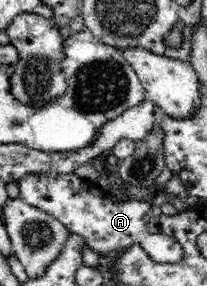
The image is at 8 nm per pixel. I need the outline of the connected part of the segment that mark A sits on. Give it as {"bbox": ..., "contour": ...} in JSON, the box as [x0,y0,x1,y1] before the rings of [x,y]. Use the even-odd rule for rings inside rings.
{"bbox":[17,172,181,262],"contour":[[[44,172],[28,174],[17,182],[19,197],[30,206],[40,208],[59,220],[69,233],[82,236],[85,245],[98,254],[119,254],[129,245],[138,243],[154,259],[161,262],[177,262],[181,259],[181,246],[171,237],[162,234],[151,235],[147,224],[153,217],[152,202],[129,199],[112,202],[108,195],[98,190],[96,184],[75,173],[56,174]]]}

